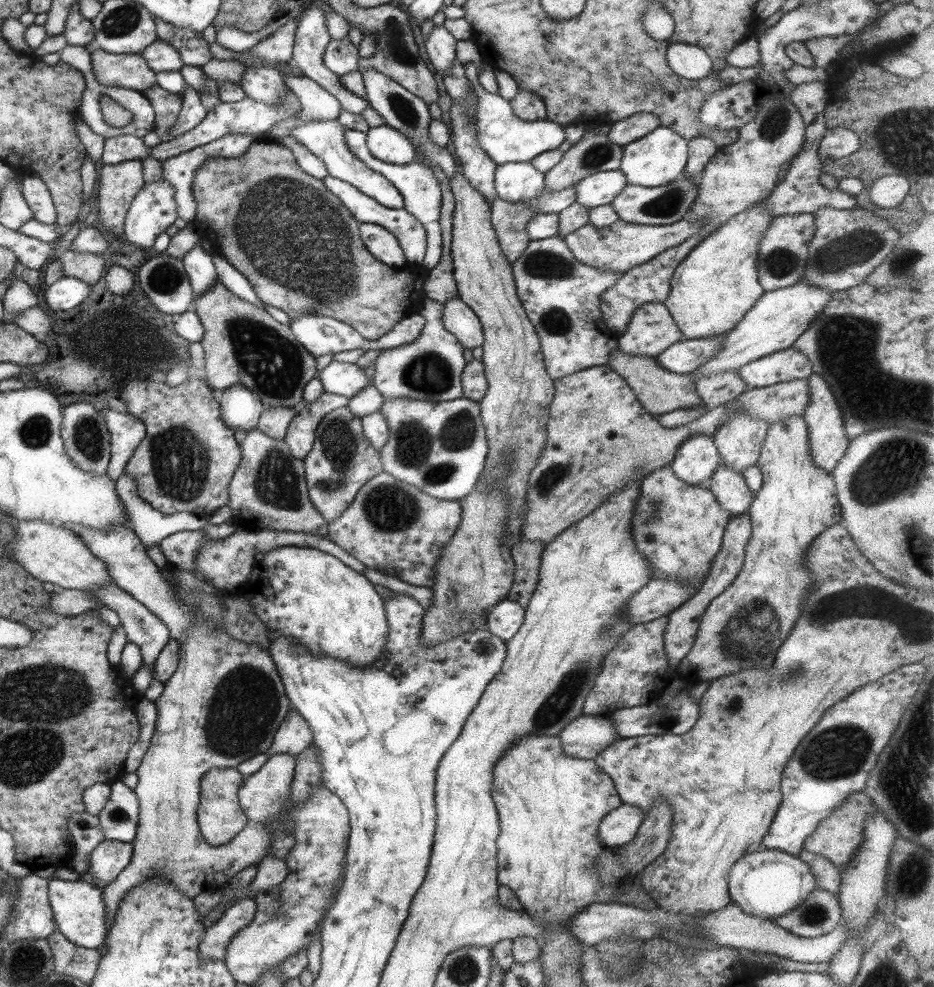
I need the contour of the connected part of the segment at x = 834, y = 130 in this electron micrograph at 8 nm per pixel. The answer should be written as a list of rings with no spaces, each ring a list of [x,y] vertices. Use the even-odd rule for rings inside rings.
[[[831,127],[826,128],[818,140],[816,153],[820,161],[831,158],[839,162],[853,154],[859,145],[860,140],[853,131],[847,131],[843,127]]]

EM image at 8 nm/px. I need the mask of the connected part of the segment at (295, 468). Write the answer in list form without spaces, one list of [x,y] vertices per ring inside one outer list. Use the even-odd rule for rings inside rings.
[[[251,429],[245,431],[245,437],[238,445],[240,463],[229,483],[226,504],[232,510],[232,521],[237,528],[327,535],[328,522],[315,510],[308,497],[303,461],[293,458],[284,439],[269,438],[260,430]]]

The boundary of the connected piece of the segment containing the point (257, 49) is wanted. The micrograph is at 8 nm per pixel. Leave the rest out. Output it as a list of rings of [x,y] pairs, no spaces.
[[[298,16],[284,24],[274,34],[266,36],[259,44],[250,50],[244,50],[245,56],[255,56],[261,62],[267,62],[270,67],[274,64],[288,63],[292,56],[293,33]]]

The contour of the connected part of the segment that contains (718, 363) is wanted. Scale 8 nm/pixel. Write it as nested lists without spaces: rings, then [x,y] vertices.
[[[799,284],[774,289],[764,293],[753,304],[753,307],[743,315],[740,322],[723,337],[720,348],[714,355],[706,360],[693,375],[706,375],[726,370],[738,370],[746,362],[771,354],[776,350],[783,350],[792,346],[793,342],[800,339],[801,334],[815,321],[816,316],[822,312],[827,303],[831,301],[832,292],[825,288],[817,288],[811,284]]]

